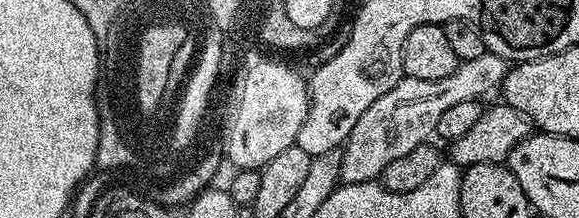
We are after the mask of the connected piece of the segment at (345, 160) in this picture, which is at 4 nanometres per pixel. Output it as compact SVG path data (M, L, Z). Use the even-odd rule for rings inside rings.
M487 52L483 56L479 56L479 60L458 62L457 70L451 72L451 76L443 76L443 80L415 80L414 78L402 77L401 82L395 84L395 88L391 88L391 92L387 92L387 96L379 96L379 100L375 100L375 104L371 104L371 108L367 108L367 112L363 112L363 116L359 116L359 124L355 124L355 128L351 128L351 136L345 141L345 145L341 150L341 182L359 184L360 182L371 182L380 179L381 173L387 168L387 164L399 160L399 156L407 156L411 152L411 148L419 148L420 146L426 145L436 135L439 116L443 116L443 112L447 112L447 108L451 108L451 104L459 104L463 100L481 100L484 99L484 94L489 94L492 90L494 93L500 87L501 83L504 82L509 68L510 63L506 62L504 58L500 58L497 54Z

